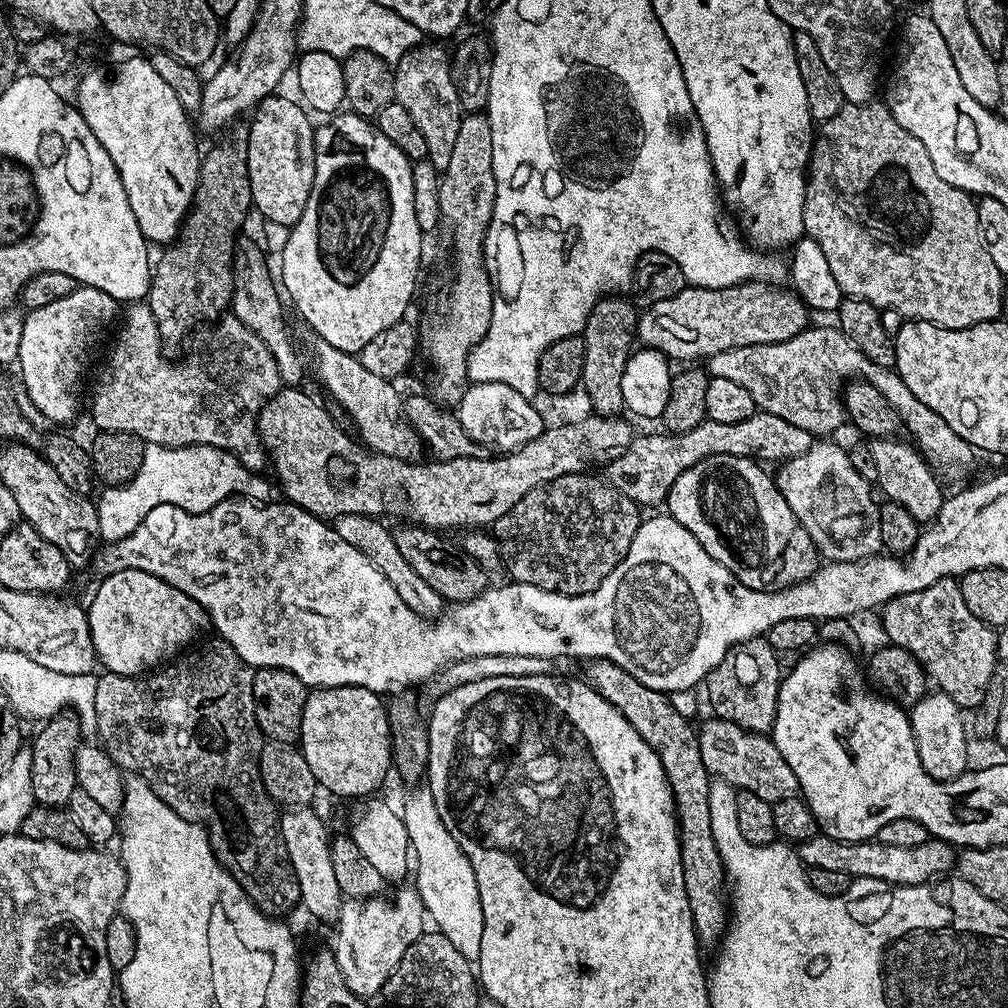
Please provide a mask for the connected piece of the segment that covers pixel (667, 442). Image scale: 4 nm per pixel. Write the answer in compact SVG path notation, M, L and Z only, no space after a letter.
M757 411L750 418L743 422L714 422L705 418L698 426L685 432L665 432L657 430L649 436L633 435L631 442L625 448L619 449L616 461L608 468L606 479L613 488L626 498L630 498L638 506L644 504L663 505L668 498L668 491L672 488L678 478L678 474L685 472L702 460L711 456L746 456L755 458L757 461L776 460L783 462L791 460L794 456L808 452L814 442L814 436L799 426L794 426L791 422L786 422L783 418L778 418L774 414Z

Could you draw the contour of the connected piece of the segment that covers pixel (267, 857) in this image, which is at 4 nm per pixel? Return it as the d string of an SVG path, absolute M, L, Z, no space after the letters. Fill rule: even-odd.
M213 638L213 640L206 641L201 648L195 648L193 647L191 650L185 651L179 658L173 659L167 666L161 667L151 674L119 676L113 672L105 671L103 673L104 676L102 674L97 675L96 689L94 690L94 710L96 711L95 735L113 763L123 769L125 773L140 776L148 783L150 790L154 790L154 794L158 794L158 798L162 798L162 802L166 802L166 806L170 806L170 810L174 810L174 814L178 814L195 824L200 824L208 831L208 841L214 850L216 861L240 883L240 888L250 897L252 905L255 908L260 909L261 912L265 912L267 916L284 918L284 915L292 907L297 907L300 904L300 891L298 890L298 878L290 866L289 850L286 849L286 844L281 838L281 824L277 805L268 796L263 786L263 780L260 777L259 756L262 754L266 737L258 726L258 718L254 710L254 686L252 685L252 673L254 669L251 664L247 664L242 659L238 654L238 650L234 650L234 646L230 646L230 642L226 642L225 640ZM234 808L240 808L240 812L235 812L234 814L232 812ZM226 816L232 816L232 824L236 824L236 828L240 828L240 832L236 832L235 835L240 836L240 840L228 840L228 835L225 835L224 825L227 822Z

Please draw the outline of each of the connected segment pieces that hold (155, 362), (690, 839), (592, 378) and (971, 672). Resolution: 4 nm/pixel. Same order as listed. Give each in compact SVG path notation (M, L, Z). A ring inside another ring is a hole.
M132 302L127 305L128 313L124 316L124 325L120 328L120 337L116 340L116 345L112 348L112 353L108 356L108 361L104 364L104 369L100 372L100 377L96 380L96 389L92 392L92 420L95 426L101 432L109 432L110 430L122 430L126 434L138 434L138 438L142 438L145 445L157 444L158 446L166 446L167 448L185 448L186 446L194 446L201 444L202 446L210 446L212 448L223 448L225 452L239 458L240 463L253 474L263 473L266 468L266 453L264 446L260 442L260 430L258 427L258 417L264 405L280 391L282 381L276 365L276 359L272 356L270 350L266 348L266 342L262 342L262 338L258 338L258 334L254 334L254 330L250 330L250 326L246 326L243 322L231 314L225 314L211 325L212 328L208 332L208 340L204 340L185 360L180 360L177 364L171 364L170 361L164 360L164 352L160 331L156 325L154 314L150 310L147 302Z
M590 660L583 668L582 676L587 684L624 715L626 722L638 730L640 737L655 750L662 762L676 813L682 878L696 935L701 941L719 941L726 927L726 877L710 830L710 777L702 762L697 733L688 725L687 718L668 701L671 699L665 693L638 682L638 678L626 674L618 665L609 660Z
M620 294L603 297L590 310L584 323L582 339L584 341L584 365L582 366L582 392L588 395L592 403L591 411L597 416L619 416L625 411L622 398L622 374L633 351L634 331L638 319L637 309L631 299L623 300Z
M959 579L939 580L934 586L926 586L926 590L895 596L883 604L880 614L884 632L892 639L889 641L914 654L939 691L946 693L961 710L980 705L990 678L998 672L996 632L970 614Z

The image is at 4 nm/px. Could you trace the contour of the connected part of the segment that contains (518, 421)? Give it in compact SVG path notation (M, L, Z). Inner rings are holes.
M502 382L469 383L458 405L462 430L466 430L468 437L478 446L484 447L485 444L488 448L496 448L488 450L511 452L538 438L538 434L546 427L546 421L540 417L539 410L532 403L529 397L518 394L518 390Z

